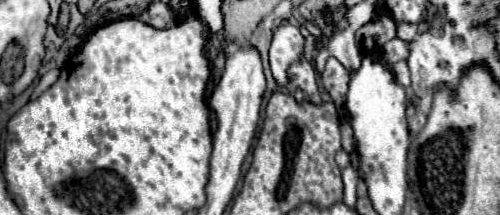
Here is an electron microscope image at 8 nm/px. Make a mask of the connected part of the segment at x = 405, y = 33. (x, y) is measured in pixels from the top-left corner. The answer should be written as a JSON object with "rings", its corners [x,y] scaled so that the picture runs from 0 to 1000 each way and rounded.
{"rings":[[[794,102],[794,167],[806,186],[826,186],[836,158],[836,121],[814,102]]]}

